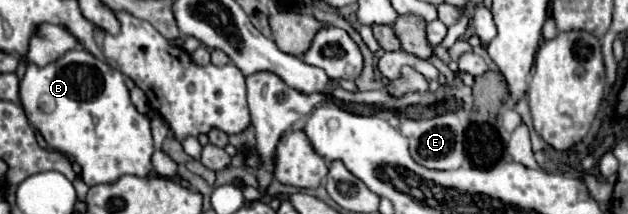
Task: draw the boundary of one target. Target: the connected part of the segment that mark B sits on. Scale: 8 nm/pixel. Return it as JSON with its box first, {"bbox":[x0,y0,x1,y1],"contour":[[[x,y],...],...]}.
{"bbox":[19,48,155,186],"contour":[[[85,48],[69,50],[65,56],[43,68],[29,64],[19,84],[19,102],[29,124],[45,138],[45,142],[57,152],[71,156],[81,166],[81,180],[87,186],[113,184],[125,174],[133,176],[151,174],[153,170],[151,156],[155,148],[149,118],[145,114],[139,114],[131,104],[123,74],[105,64],[103,60],[95,58]]]}

